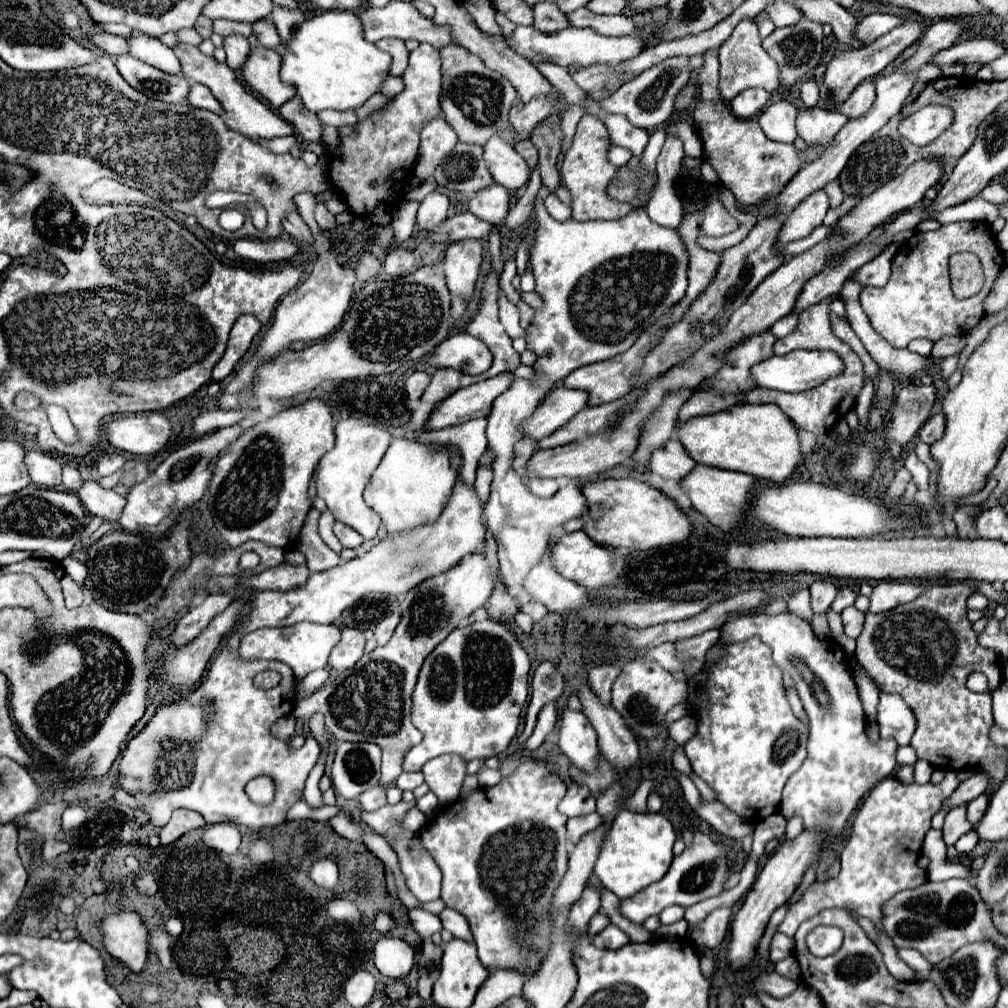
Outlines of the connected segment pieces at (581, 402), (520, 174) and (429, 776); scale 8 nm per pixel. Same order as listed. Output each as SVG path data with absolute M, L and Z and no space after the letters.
M563 385L551 389L537 405L535 413L523 421L523 435L535 441L555 433L569 419L573 419L583 407L587 407L587 391L567 389Z
M493 135L483 145L483 159L491 171L493 181L509 191L521 189L531 175L523 157L515 151L511 143L501 139L499 135Z
M441 755L423 765L425 783L441 803L457 801L465 779L465 761L457 755Z

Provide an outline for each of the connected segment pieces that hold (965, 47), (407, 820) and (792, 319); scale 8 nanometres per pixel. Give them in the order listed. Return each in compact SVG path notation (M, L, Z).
M967 39L963 43L955 43L953 47L937 53L933 57L933 63L935 65L945 65L945 63L973 63L973 61L979 61L979 63L991 63L995 61L997 57L1005 55L1007 49L991 39Z
M417 807L409 809L407 815L403 815L403 831L419 831L425 825L425 813L421 813Z
M789 313L787 317L779 319L779 321L771 327L771 333L773 333L775 337L785 337L785 335L789 335L795 327L797 327L797 313Z

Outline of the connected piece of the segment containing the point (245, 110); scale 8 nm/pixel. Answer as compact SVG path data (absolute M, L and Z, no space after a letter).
M177 43L173 47L173 51L175 51L175 55L179 57L179 61L183 65L183 77L209 87L211 93L215 95L215 99L223 105L223 109L225 109L225 123L231 129L235 129L237 133L247 135L251 139L273 139L273 137L285 137L285 135L293 133L293 127L285 119L281 119L279 115L275 115L263 101L259 101L239 81L239 75L233 69L229 69L225 63L215 61L215 57L203 55L197 47L187 45L187 43Z

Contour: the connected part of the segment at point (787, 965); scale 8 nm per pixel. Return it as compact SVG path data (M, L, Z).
M793 955L777 961L775 967L773 967L773 971L779 973L779 975L783 975L783 977L787 977L787 979L791 979L791 981L797 981L799 983L801 973L799 973L799 965L797 965L797 961L795 961Z

